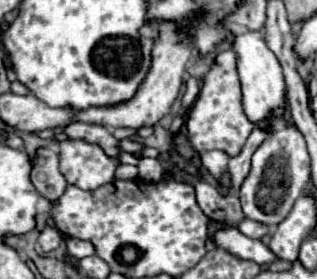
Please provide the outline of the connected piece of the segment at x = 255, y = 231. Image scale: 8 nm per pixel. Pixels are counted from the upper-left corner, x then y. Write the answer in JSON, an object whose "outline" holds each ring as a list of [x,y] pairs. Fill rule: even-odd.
{"outline":[[[251,219],[239,221],[239,223],[237,223],[237,229],[239,229],[243,235],[251,237],[251,239],[263,239],[263,237],[267,235],[267,231],[269,231],[267,225],[257,223],[257,221],[251,221]]]}

